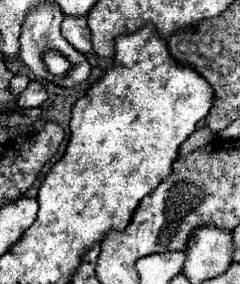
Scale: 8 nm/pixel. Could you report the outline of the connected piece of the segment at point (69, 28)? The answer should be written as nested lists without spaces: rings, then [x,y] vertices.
[[[66,16],[64,22],[62,22],[62,36],[82,54],[88,54],[92,52],[92,46],[90,46],[90,28],[86,24],[86,16],[82,18],[72,18],[72,16]]]

